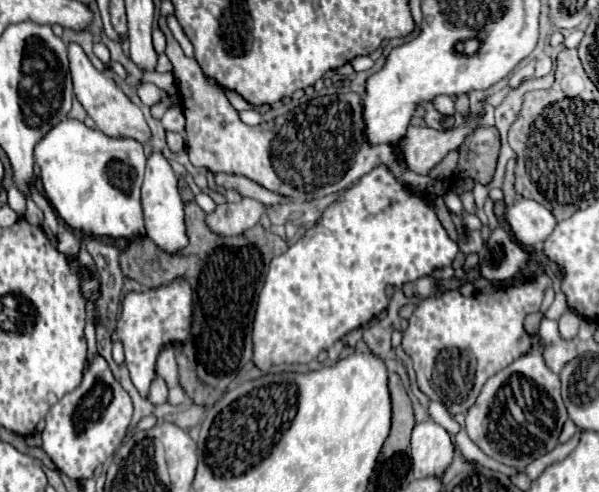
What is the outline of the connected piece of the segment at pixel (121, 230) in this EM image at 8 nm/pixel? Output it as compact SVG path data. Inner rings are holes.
M66 119L62 123L58 123L56 127L50 129L50 133L36 145L36 163L40 165L40 181L44 185L44 193L48 197L48 201L52 203L52 207L56 209L56 213L62 217L62 221L66 225L70 225L72 229L78 229L82 233L88 233L88 235L106 235L106 237L112 237L112 239L128 239L128 241L138 241L140 235L144 235L144 213L142 213L142 207L140 207L140 187L142 187L142 179L144 179L144 167L146 167L146 157L142 153L142 145L136 143L134 139L112 139L108 135L104 135L102 131L98 129L88 129L82 121L74 121L74 119Z

